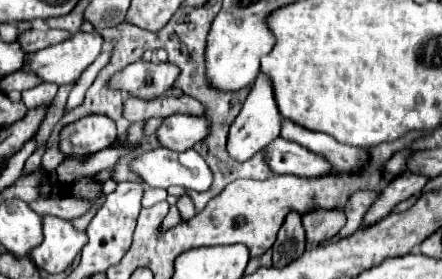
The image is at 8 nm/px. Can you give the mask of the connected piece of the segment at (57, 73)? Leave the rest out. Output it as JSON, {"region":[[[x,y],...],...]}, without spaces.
{"region":[[[76,33],[68,41],[46,47],[42,51],[28,55],[26,73],[36,73],[48,83],[68,85],[76,83],[82,71],[94,63],[94,59],[102,51],[102,35],[100,33]]]}

